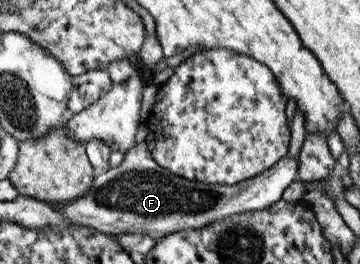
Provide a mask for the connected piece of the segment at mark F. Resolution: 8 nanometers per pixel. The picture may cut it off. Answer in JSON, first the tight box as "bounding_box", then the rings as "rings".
{"bounding_box":[52,141,298,241],"rings":[[[138,141],[134,148],[125,153],[120,166],[95,178],[88,194],[68,202],[66,206],[52,206],[66,222],[95,227],[102,233],[116,236],[119,233],[144,234],[158,241],[184,230],[203,229],[203,226],[215,224],[222,218],[267,209],[279,202],[286,188],[298,180],[298,155],[287,155],[259,177],[237,185],[196,183],[159,166],[147,143]]]}

